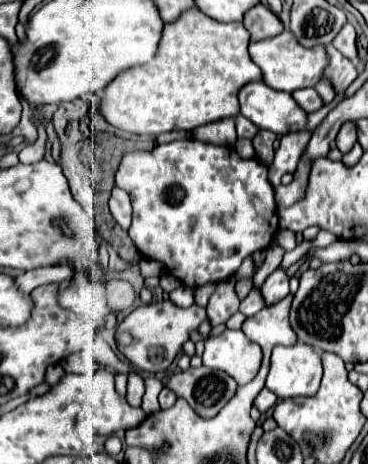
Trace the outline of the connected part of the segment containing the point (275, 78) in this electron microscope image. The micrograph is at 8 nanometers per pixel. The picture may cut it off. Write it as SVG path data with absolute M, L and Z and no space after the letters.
M288 29L266 41L252 41L248 45L248 53L252 61L262 69L262 81L276 91L286 91L286 93L292 93L302 87L314 87L320 81L320 71L324 71L324 65L328 63L322 45L310 49L302 47L296 41L296 37L288 33Z

